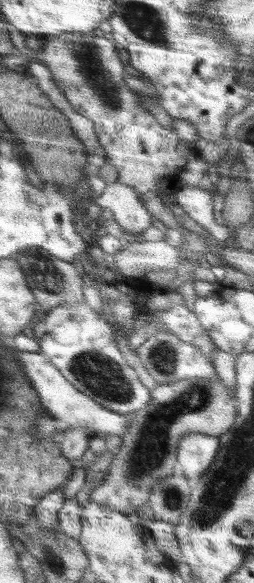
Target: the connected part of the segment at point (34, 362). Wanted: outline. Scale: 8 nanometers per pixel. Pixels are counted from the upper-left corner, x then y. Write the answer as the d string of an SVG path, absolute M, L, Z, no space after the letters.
M19 353L19 361L25 367L25 373L29 377L29 381L33 383L33 387L39 393L40 401L48 413L57 421L61 421L66 425L83 426L91 431L91 433L103 436L107 434L117 434L123 437L127 435L127 422L129 419L126 415L120 415L109 411L99 404L95 404L93 399L81 393L71 385L61 372L55 369L55 365L43 353Z

